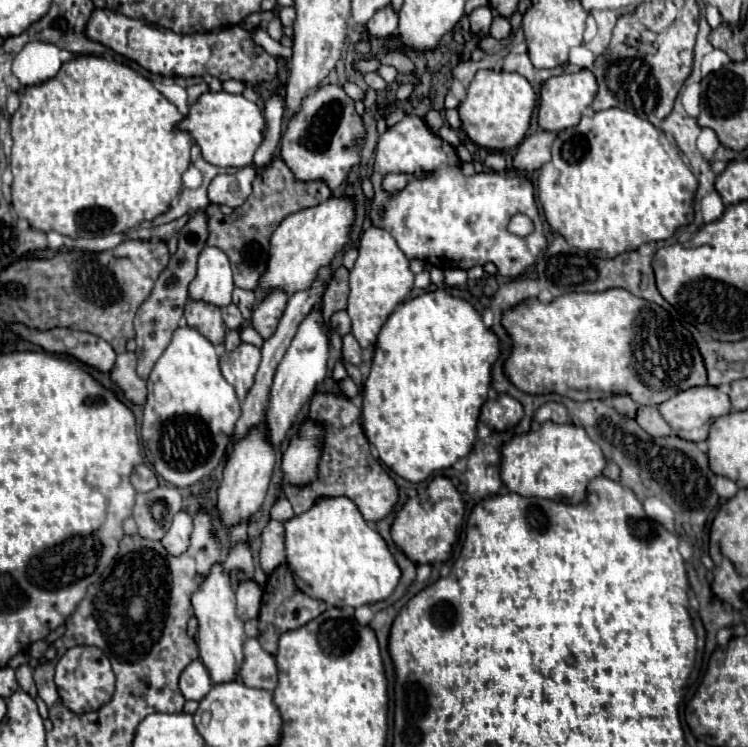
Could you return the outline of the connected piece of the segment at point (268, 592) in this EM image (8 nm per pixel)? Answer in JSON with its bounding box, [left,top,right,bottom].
[259,566,325,654]

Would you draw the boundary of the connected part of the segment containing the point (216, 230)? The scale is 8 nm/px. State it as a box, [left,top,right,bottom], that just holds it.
[207,158,331,290]

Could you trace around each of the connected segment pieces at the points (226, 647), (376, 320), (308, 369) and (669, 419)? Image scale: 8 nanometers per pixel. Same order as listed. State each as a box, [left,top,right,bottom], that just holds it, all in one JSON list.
[[193,562,243,684],[347,228,415,348],[267,308,329,446],[659,386,731,442]]

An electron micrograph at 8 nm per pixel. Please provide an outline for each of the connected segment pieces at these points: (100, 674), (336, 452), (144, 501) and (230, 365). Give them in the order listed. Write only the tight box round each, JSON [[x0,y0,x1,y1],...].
[[55,646,115,712],[283,394,399,522],[133,484,181,540],[219,342,261,402]]

